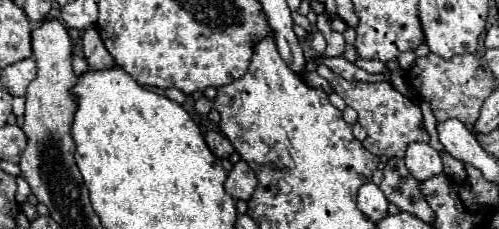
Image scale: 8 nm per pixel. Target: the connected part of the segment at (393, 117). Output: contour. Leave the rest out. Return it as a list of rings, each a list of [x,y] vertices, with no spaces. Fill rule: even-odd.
[[[333,72],[325,78],[329,78],[329,84],[345,100],[345,104],[351,106],[359,114],[359,124],[367,130],[367,138],[363,146],[375,156],[403,158],[411,142],[429,142],[429,134],[423,128],[421,108],[413,100],[403,96],[399,90],[395,90],[387,80],[383,82],[345,80],[341,76],[333,76]]]

